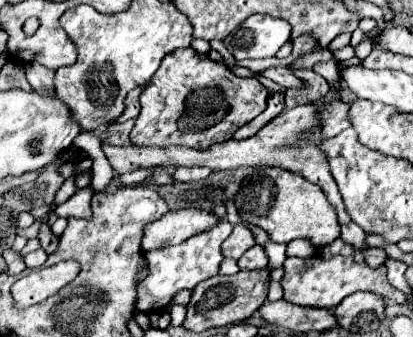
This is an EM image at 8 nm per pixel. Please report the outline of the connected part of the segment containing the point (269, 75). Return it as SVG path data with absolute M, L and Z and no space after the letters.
M270 67L270 69L264 69L260 75L264 75L266 79L282 85L284 89L288 89L288 87L302 87L302 81L296 79L294 73L288 67Z

